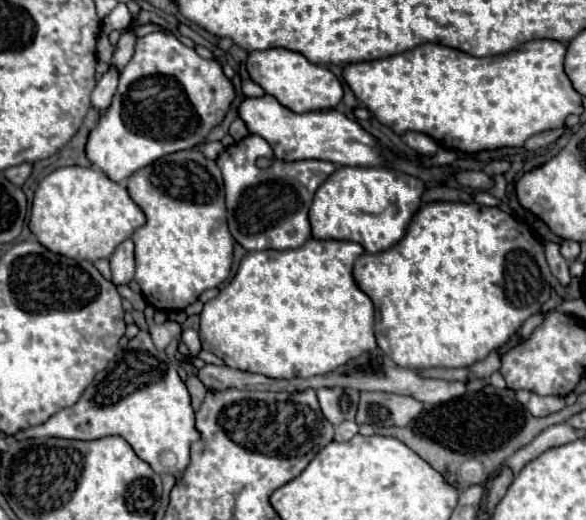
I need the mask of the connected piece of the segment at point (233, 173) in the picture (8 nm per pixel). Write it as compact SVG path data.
M255 134L229 146L217 158L225 182L229 230L245 250L299 248L311 238L311 226L307 220L311 198L319 184L335 172L335 166L325 160L299 160L291 164L271 160L271 166L261 168L257 166L259 158L271 160L273 154L267 142Z

